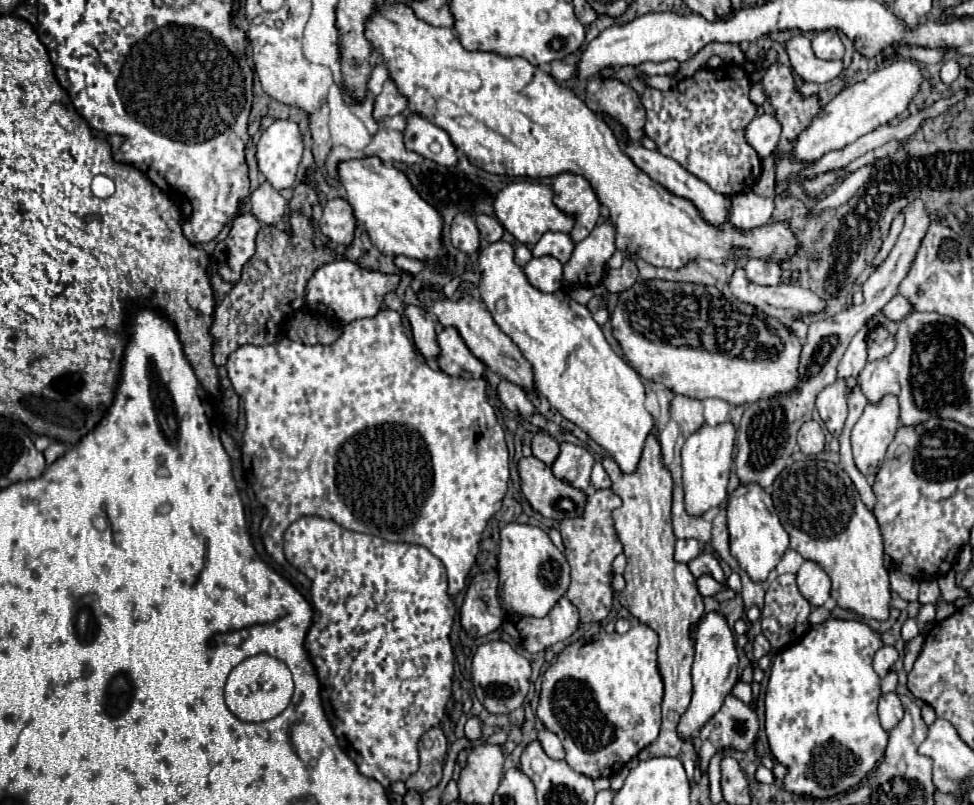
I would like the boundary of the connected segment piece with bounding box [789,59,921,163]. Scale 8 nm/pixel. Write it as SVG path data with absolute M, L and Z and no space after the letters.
M897 59L887 67L881 67L873 71L865 81L855 83L847 89L843 89L835 99L831 99L819 115L811 119L811 125L799 133L799 137L793 139L793 147L789 151L791 159L801 163L815 163L819 161L825 153L829 151L841 151L843 147L851 145L859 137L871 133L873 129L887 125L891 119L899 117L913 95L917 93L921 83L921 73L919 67L911 61Z

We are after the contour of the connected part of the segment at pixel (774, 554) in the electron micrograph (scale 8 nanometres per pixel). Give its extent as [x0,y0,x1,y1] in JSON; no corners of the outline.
[727,485,789,581]

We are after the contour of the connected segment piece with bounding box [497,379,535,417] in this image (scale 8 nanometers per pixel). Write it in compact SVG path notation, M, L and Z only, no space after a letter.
M501 381L499 387L497 387L497 393L499 393L499 399L503 401L503 405L513 411L513 413L519 413L521 417L531 417L535 413L535 405L531 403L531 399L527 397L527 393L511 383L511 381Z

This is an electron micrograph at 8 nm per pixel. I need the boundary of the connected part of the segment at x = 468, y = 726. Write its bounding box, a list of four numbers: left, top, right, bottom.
[465,717,481,741]

